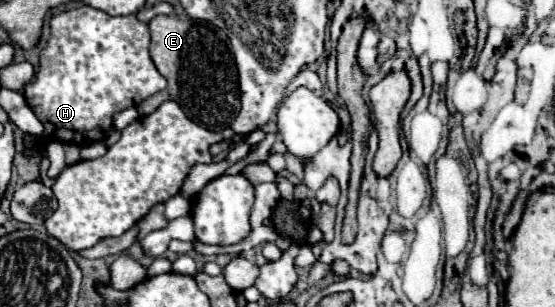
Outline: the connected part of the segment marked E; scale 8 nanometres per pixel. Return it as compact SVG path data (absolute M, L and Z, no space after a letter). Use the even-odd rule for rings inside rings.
M154 16L150 20L150 56L156 64L158 72L168 80L168 86L154 96L146 98L138 104L138 114L148 116L152 114L162 102L174 100L180 104L184 114L196 122L198 126L210 132L222 132L230 128L234 116L238 114L240 100L238 100L238 72L234 54L230 50L228 36L204 22L204 20L190 20L190 18L170 18L170 16Z

